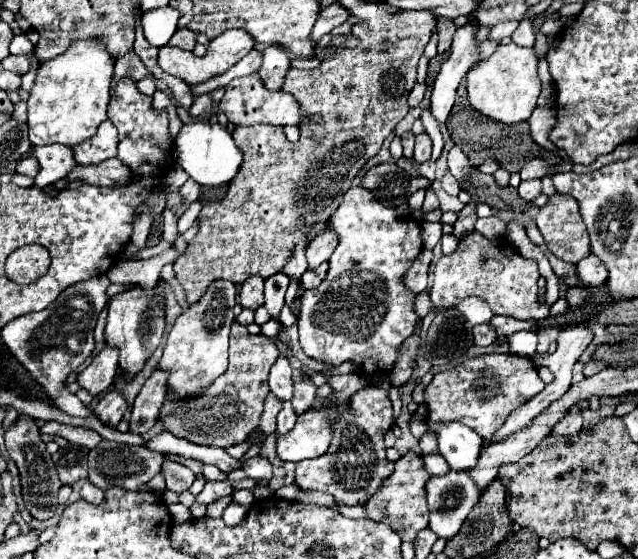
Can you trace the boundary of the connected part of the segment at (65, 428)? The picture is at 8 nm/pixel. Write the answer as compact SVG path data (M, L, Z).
M49 421L41 427L41 433L51 433L51 435L59 435L59 437L65 437L69 443L75 443L75 445L81 445L81 447L87 447L87 449L95 449L103 437L91 429L85 429L85 427L71 427L71 425L61 425L57 421Z

